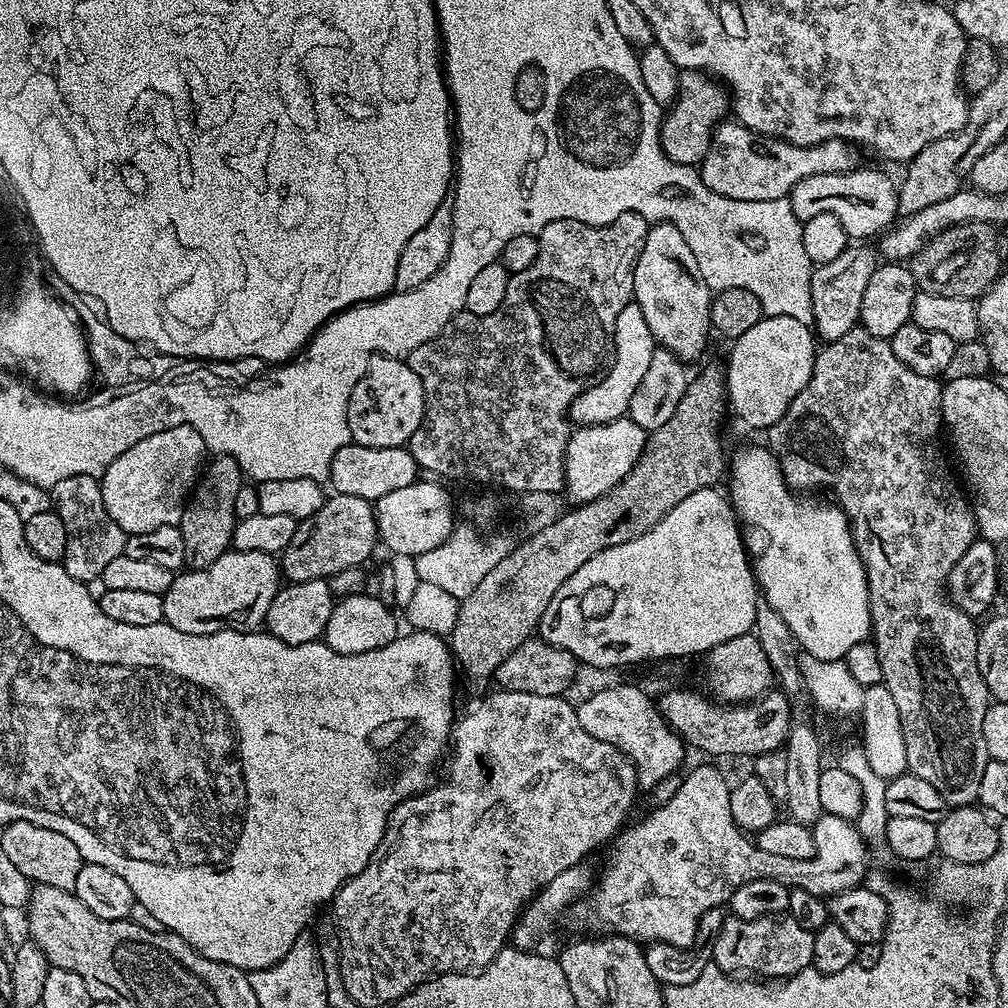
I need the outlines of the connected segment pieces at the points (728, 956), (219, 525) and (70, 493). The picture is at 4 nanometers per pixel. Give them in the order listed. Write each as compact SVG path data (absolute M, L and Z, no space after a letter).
M787 914L763 916L753 920L743 920L729 915L720 933L711 941L710 948L712 948L711 963L725 974L757 972L760 975L757 977L760 978L768 978L764 976L787 978L811 965L814 934L802 930L802 926L798 926L798 922L794 922L794 918Z
M216 456L213 461L197 479L178 525L182 547L186 550L184 568L188 570L206 570L206 566L214 566L214 562L218 562L218 558L232 548L232 531L237 522L234 498L238 498L238 490L242 487L242 473L234 458Z
M74 474L70 478L62 478L62 482L50 489L50 493L52 507L66 526L66 554L62 561L66 574L75 580L99 581L106 566L110 566L114 558L124 555L126 539L126 533L120 529L118 522L110 518L106 502L102 502L99 479L86 474Z

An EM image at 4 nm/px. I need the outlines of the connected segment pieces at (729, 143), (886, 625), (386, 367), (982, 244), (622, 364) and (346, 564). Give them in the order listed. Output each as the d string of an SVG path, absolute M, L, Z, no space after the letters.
M721 122L712 133L712 145L698 165L700 180L714 194L722 194L726 198L734 198L742 202L770 202L774 198L789 197L792 188L802 178L814 174L830 174L831 172L850 172L857 167L853 145L847 140L827 140L821 144L802 146L779 140L777 136L763 136L760 132L752 132L739 122Z
M857 326L857 327L855 327L855 328L851 328L851 330L850 330L850 331L848 331L848 332L847 332L847 333L846 333L846 334L842 334L842 338L838 338L838 339L837 339L837 340L830 340L830 341L827 341L827 343L825 343L825 344L824 344L824 345L823 345L823 347L821 347L821 348L820 348L820 349L819 349L819 351L817 351L817 353L816 353L816 361L815 361L815 362L814 362L814 370L813 370L813 371L812 371L812 377L811 377L811 378L810 378L810 382L809 382L809 383L808 383L808 385L806 385L806 386L805 386L805 388L804 388L804 389L802 389L802 391L801 391L801 392L800 392L800 393L799 393L799 394L798 394L798 398L794 398L794 402L790 402L790 406L789 406L789 407L788 407L788 409L787 409L787 410L786 410L786 414L785 414L785 415L784 415L784 416L783 416L783 417L782 417L782 418L778 418L778 422L774 422L774 426L770 426L770 427L769 427L769 428L768 428L768 429L767 429L767 430L766 430L766 436L768 436L768 440L766 440L766 444L767 444L767 447L769 447L769 448L771 448L771 449L772 449L772 453L774 453L774 455L775 455L775 456L776 456L776 461L777 461L777 462L779 462L779 464L780 464L780 469L781 469L781 470L782 470L782 474L783 474L783 475L784 475L784 480L785 480L785 481L786 481L786 482L787 482L787 483L788 483L788 486L789 486L789 488L791 488L791 489L793 489L793 490L808 490L808 489L804 489L804 488L820 488L820 487L824 487L824 488L832 488L832 492L833 492L833 494L834 494L834 495L836 495L836 496L833 496L833 497L834 497L834 500L835 500L835 503L837 503L837 504L839 504L839 506L840 506L840 509L841 509L841 510L842 510L842 511L843 511L843 512L845 512L845 514L847 514L847 515L848 515L848 522L849 522L849 524L851 524L851 525L852 525L852 541L853 541L853 542L854 542L854 543L855 543L855 544L856 544L856 549L857 549L857 550L858 550L858 554L859 554L859 555L860 555L860 556L861 556L861 558L863 558L863 560L864 560L864 573L865 573L865 574L866 574L866 578L867 578L867 579L868 579L868 609L869 609L869 610L870 610L870 614L871 614L871 615L872 615L872 631L871 631L871 633L870 633L870 636L871 636L871 639L872 639L872 640L873 640L873 641L874 641L874 643L875 643L875 645L876 645L876 653L877 653L877 654L878 654L878 658L879 658L879 659L880 659L880 665L881 665L881 666L882 666L882 674L883 674L883 675L884 675L884 683L883 683L883 687L884 687L884 688L885 688L885 689L887 689L887 690L889 690L889 692L890 692L890 693L892 693L892 694L893 694L893 696L894 696L894 699L895 699L895 705L897 705L897 706L898 706L898 715L899 715L899 717L900 717L900 719L901 719L901 726L902 726L902 737L903 737L903 738L905 738L905 746L906 746L906 762L907 762L907 763L908 763L908 767L907 767L907 771L909 771L909 772L913 772L913 774L914 774L914 775L916 775L916 776L917 776L917 777L918 777L918 778L926 778L926 782L930 782L930 786L934 786L934 790L938 790L938 794L942 794L942 798L943 798L943 799L944 799L944 800L945 800L945 802L947 802L947 804L948 804L948 806L949 806L949 809L954 809L954 808L967 808L967 807L969 807L969 806L972 806L972 805L975 805L975 804L976 804L976 803L977 803L977 801L979 801L979 798L980 798L980 787L981 787L981 786L982 786L982 774L983 774L983 773L984 773L984 771L985 771L985 770L986 770L986 766L987 766L987 765L988 765L988 762L989 762L989 759L988 759L988 755L987 755L987 754L986 754L986 742L985 742L985 740L984 740L984 739L983 739L983 738L982 738L982 714L986 714L986 710L987 710L987 709L988 709L988 706L989 706L989 703L990 703L990 697L989 697L989 695L988 695L988 691L987 691L987 690L986 690L986 682L982 682L982 674L981 674L981 673L980 673L980 671L979 671L979 670L978 670L978 662L977 662L977 661L976 661L976 655L977 655L977 654L978 654L978 646L977 646L977 645L976 645L976 637L977 637L977 635L978 635L978 624L977 624L977 621L976 621L976 620L975 620L975 619L973 619L973 617L970 617L970 616L968 616L968 615L966 615L966 613L964 613L964 612L963 612L963 610L961 610L961 608L958 608L958 607L956 607L956 605L955 605L955 604L953 604L953 603L952 603L952 601L951 601L951 600L949 600L949 599L948 599L948 593L947 593L947 591L946 591L946 588L945 588L945 585L944 585L944 583L945 583L945 581L947 581L947 579L948 579L948 575L949 575L949 574L950 574L950 570L954 570L954 566L955 566L955 565L956 565L956 563L957 563L957 562L958 562L958 558L962 558L962 554L966 554L966 550L970 550L970 546L971 546L971 545L972 545L972 544L973 544L973 542L975 542L975 541L976 541L976 540L977 540L977 538L978 538L978 533L977 533L977 530L976 530L976 518L975 518L975 516L973 516L973 515L972 515L972 505L971 505L971 503L970 503L970 500L969 500L969 497L968 497L968 496L967 496L967 495L965 495L965 493L964 493L964 492L963 492L963 491L962 491L962 488L961 488L961 485L960 485L960 484L959 484L959 483L958 483L958 480L957 480L957 477L956 477L956 476L955 476L955 475L954 475L954 472L953 472L953 469L952 469L952 468L951 468L951 467L950 467L950 464L949 464L949 468L950 468L950 469L948 469L948 464L947 464L947 462L946 462L946 461L944 461L944 460L943 460L943 456L944 456L944 452L943 452L943 450L942 450L942 449L940 449L940 436L941 436L941 440L942 440L942 421L941 421L941 419L940 419L940 389L941 389L941 387L942 387L942 384L941 384L941 381L940 381L940 380L939 380L939 379L937 379L937 377L935 377L935 376L923 376L923 375L922 375L922 374L914 374L914 370L910 370L910 366L905 366L905 365L904 365L904 363L902 363L902 362L898 362L898 358L894 358L894 350L893 350L893 349L892 349L892 345L891 345L891 343L889 343L889 341L886 341L886 340L883 340L883 339L882 339L882 338L878 338L878 337L877 337L877 336L875 336L875 335L874 335L874 334L870 334L870 333L869 333L869 332L868 332L868 331L866 331L866 330L865 330L865 328L862 328L862 327L859 327L859 326Z
M373 355L366 374L354 386L348 399L348 425L352 443L371 448L399 448L424 423L424 383L400 358Z
M966 222L931 236L910 261L917 289L926 294L942 294L942 298L970 301L983 296L1002 271L996 232L997 229L986 222Z
M635 302L628 304L622 314L618 314L618 322L614 326L614 346L616 355L608 375L594 386L590 386L568 408L568 419L576 426L605 424L627 417L630 398L634 398L634 390L638 390L642 377L650 366L650 358L654 358L654 350L658 347L650 334L650 326L646 326L646 318L642 318L642 310Z
M354 494L329 495L317 512L297 523L290 546L284 548L278 560L283 579L297 584L331 578L347 568L360 568L378 548L379 538L373 501L354 498Z

